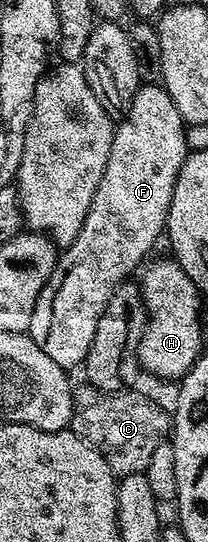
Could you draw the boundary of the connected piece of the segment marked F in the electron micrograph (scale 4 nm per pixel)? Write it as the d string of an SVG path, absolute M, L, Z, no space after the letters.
M144 83L137 90L129 110L115 124L109 162L105 162L105 174L101 174L89 214L85 214L85 226L81 226L74 242L58 253L55 268L49 274L33 310L29 329L31 340L37 342L37 346L41 346L41 350L45 350L45 354L49 354L49 358L53 358L53 362L65 370L78 369L86 360L97 322L103 309L116 295L115 287L131 271L134 273L140 267L148 257L147 251L158 242L159 236L161 240L164 235L167 211L173 202L173 186L177 182L177 174L183 171L188 155L187 128L177 106L173 106L173 98L169 98L169 94L158 83Z

